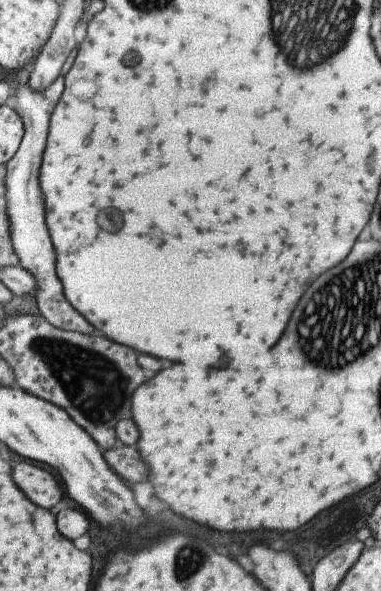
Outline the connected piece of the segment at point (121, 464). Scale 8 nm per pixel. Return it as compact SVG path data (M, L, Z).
M126 445L112 447L112 449L104 451L102 457L112 467L112 471L118 473L122 479L126 479L130 483L146 481L146 467L138 459L138 453L134 447L126 447Z

